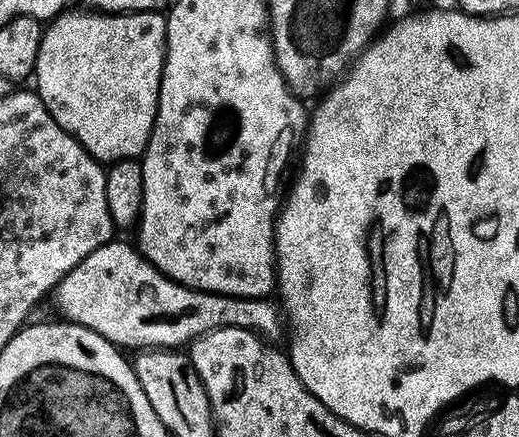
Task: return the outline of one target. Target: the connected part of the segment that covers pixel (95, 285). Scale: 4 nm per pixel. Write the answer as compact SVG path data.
M112 239L107 244L97 247L84 261L77 263L65 279L53 291L55 305L62 316L77 325L84 325L100 333L107 341L130 351L148 349L166 349L179 347L183 337L194 339L212 329L230 327L232 329L250 329L256 334L264 335L270 329L281 325L281 317L267 299L248 299L246 297L225 297L221 293L201 293L182 287L173 287L173 283L160 269L153 268L144 261L143 254L134 244L126 245L123 241Z

